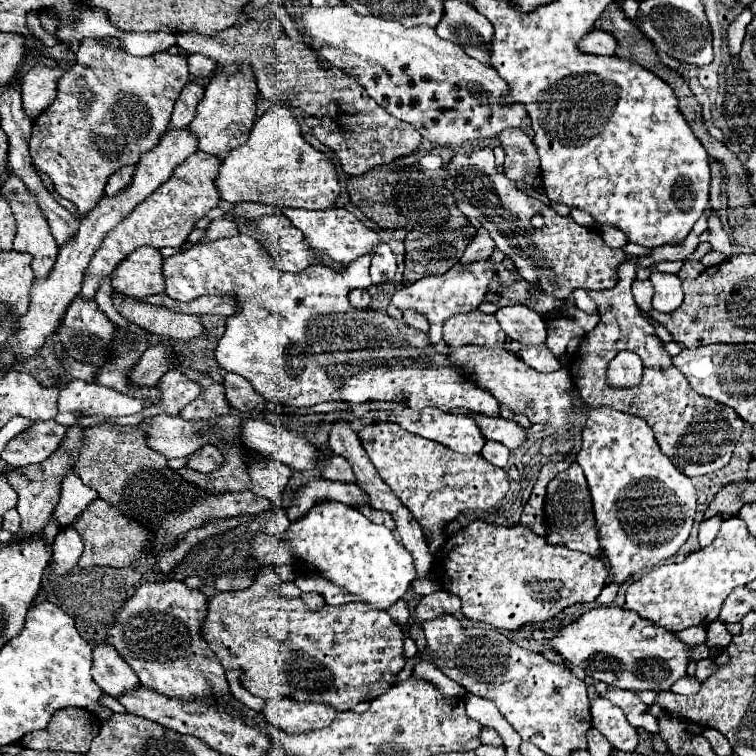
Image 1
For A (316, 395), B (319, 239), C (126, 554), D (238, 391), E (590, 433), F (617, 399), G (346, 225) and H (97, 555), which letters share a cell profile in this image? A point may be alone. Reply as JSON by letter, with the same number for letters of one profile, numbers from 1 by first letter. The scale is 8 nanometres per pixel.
{"A":1,"B":2,"C":3,"D":4,"E":5,"F":6,"G":2,"H":3}

